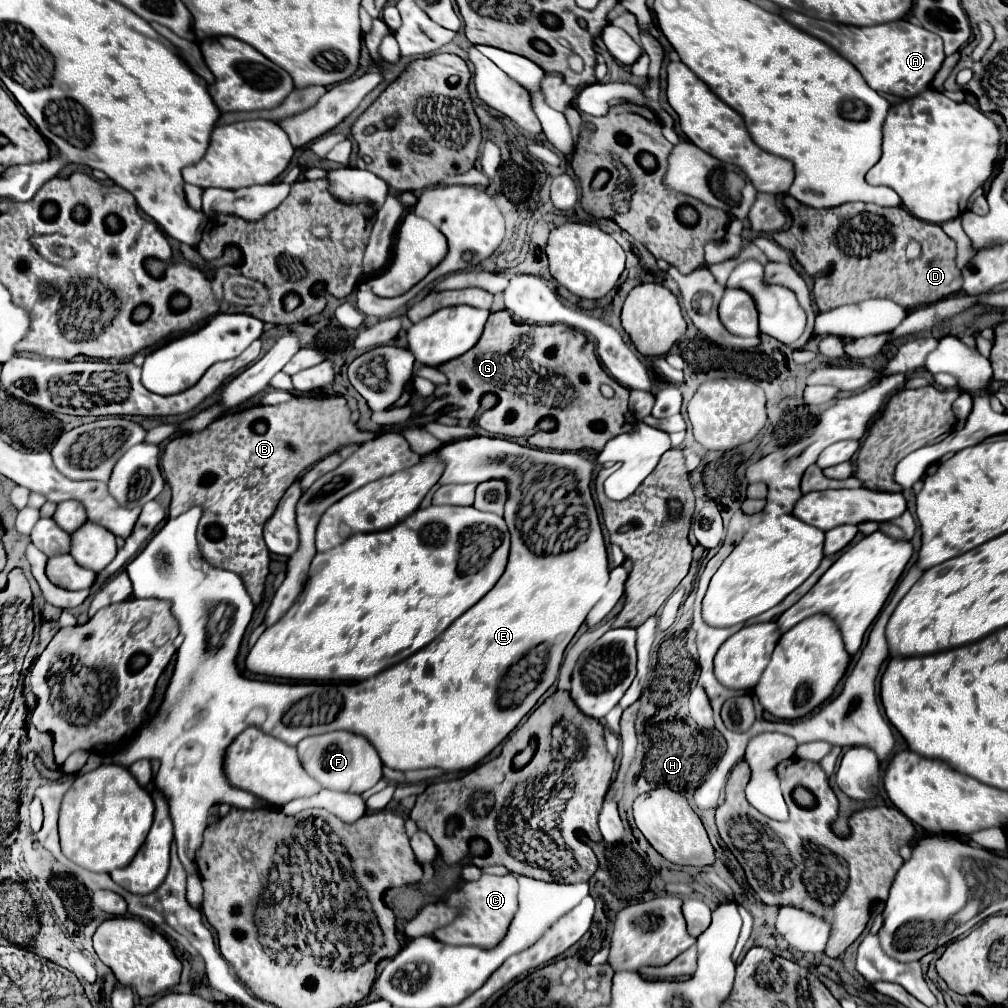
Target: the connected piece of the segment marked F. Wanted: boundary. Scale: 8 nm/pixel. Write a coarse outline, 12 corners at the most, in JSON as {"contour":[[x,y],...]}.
{"contour":[[353,732],[307,736],[303,768],[329,790],[363,794],[383,776]]}

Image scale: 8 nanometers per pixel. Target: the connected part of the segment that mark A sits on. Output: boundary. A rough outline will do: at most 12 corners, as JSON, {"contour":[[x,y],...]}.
{"contour":[[789,10],[873,90],[913,98],[945,58],[907,20],[859,28]]}

